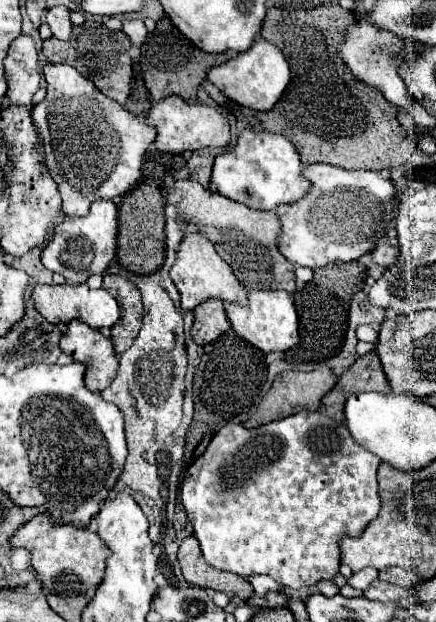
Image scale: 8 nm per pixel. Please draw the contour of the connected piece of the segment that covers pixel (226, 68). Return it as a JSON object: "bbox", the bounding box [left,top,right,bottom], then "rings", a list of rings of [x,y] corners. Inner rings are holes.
{"bbox":[207,39,291,111],"rings":[[[257,39],[247,51],[239,53],[237,57],[229,59],[227,63],[207,71],[207,79],[227,99],[231,99],[243,107],[257,109],[257,111],[269,111],[279,101],[287,83],[291,81],[289,75],[291,75],[291,71],[289,71],[289,65],[287,65],[283,53],[265,39]]]}

